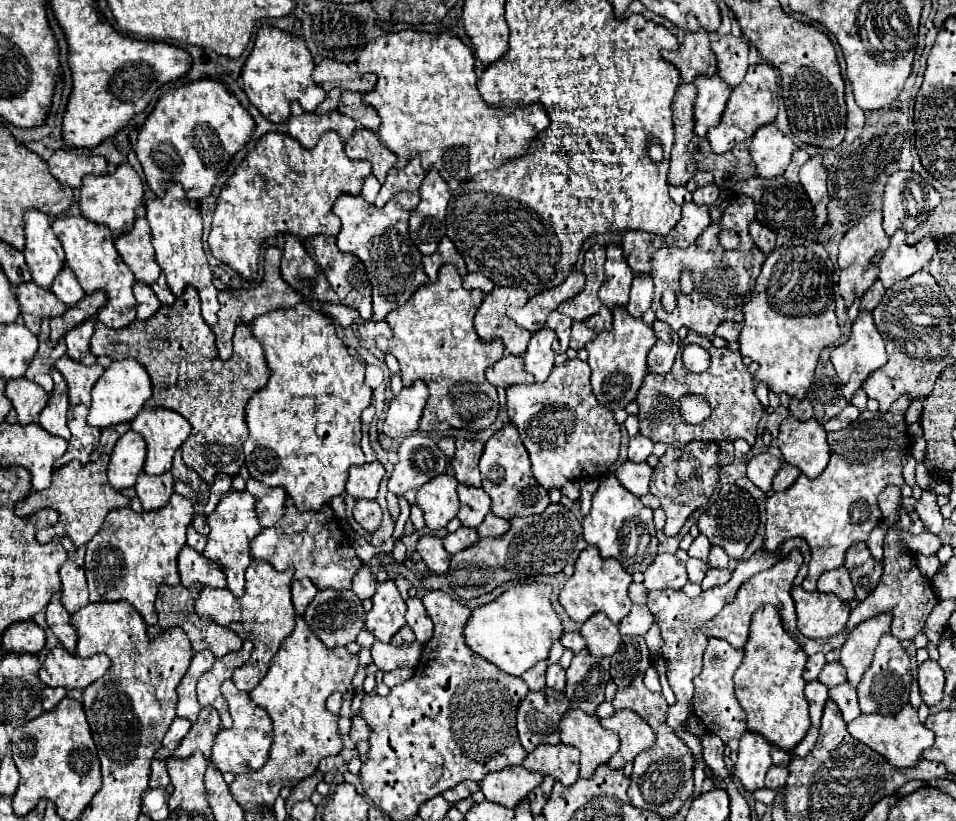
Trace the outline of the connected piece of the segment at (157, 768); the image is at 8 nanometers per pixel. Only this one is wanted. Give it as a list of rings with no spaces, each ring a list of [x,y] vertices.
[[[153,760],[153,762],[151,762],[149,786],[151,786],[151,788],[165,788],[169,782],[171,782],[171,780],[169,780],[165,762],[163,762],[163,760]]]

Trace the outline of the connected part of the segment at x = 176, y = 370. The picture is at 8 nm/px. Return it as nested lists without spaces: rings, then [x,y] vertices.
[[[187,286],[171,306],[161,306],[149,320],[135,320],[121,330],[97,322],[91,338],[91,352],[95,356],[109,356],[111,360],[137,358],[145,366],[153,382],[153,396],[145,406],[171,408],[189,420],[193,430],[185,440],[183,462],[207,484],[211,484],[219,472],[229,476],[239,472],[245,460],[241,446],[249,436],[245,406],[269,378],[263,348],[253,338],[249,326],[243,326],[241,322],[237,324],[233,334],[233,354],[229,360],[222,361],[211,328],[201,318],[199,294],[193,286]]]

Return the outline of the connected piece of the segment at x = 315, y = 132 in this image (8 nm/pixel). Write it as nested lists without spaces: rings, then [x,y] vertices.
[[[291,102],[291,116],[287,125],[289,134],[305,148],[313,148],[319,142],[319,136],[327,130],[335,130],[343,140],[347,140],[357,128],[357,122],[339,110],[325,114],[305,112],[299,102]]]

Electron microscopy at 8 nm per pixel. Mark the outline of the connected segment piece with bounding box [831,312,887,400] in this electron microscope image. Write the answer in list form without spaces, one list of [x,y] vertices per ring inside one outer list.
[[[859,312],[857,320],[853,322],[853,330],[851,330],[849,340],[845,344],[839,344],[839,346],[835,346],[831,350],[831,362],[833,362],[833,368],[835,368],[837,376],[843,382],[843,394],[847,396],[847,400],[851,400],[851,396],[855,394],[855,390],[861,388],[861,384],[865,382],[865,378],[873,370],[881,368],[887,362],[885,342],[883,342],[881,334],[875,328],[875,322],[873,322],[871,312]]]

